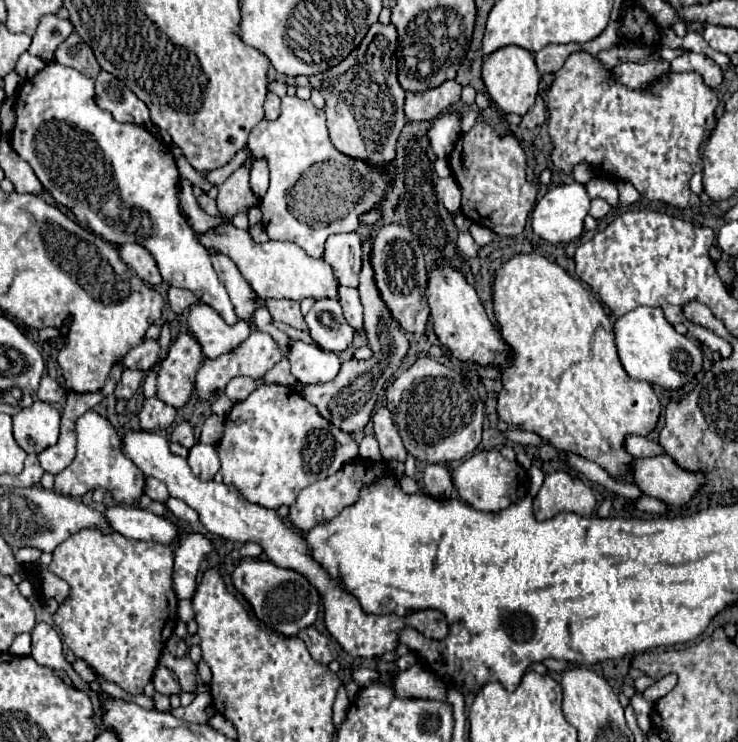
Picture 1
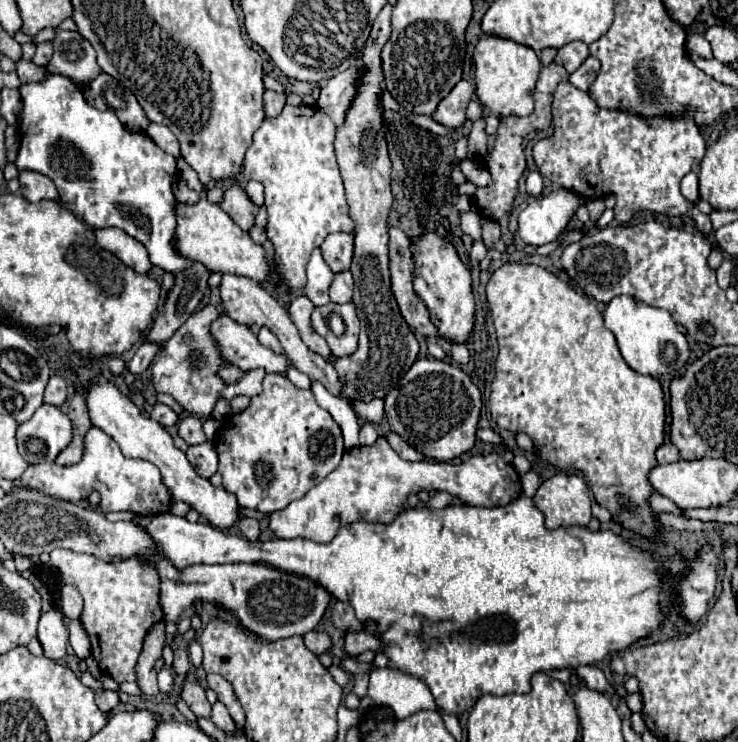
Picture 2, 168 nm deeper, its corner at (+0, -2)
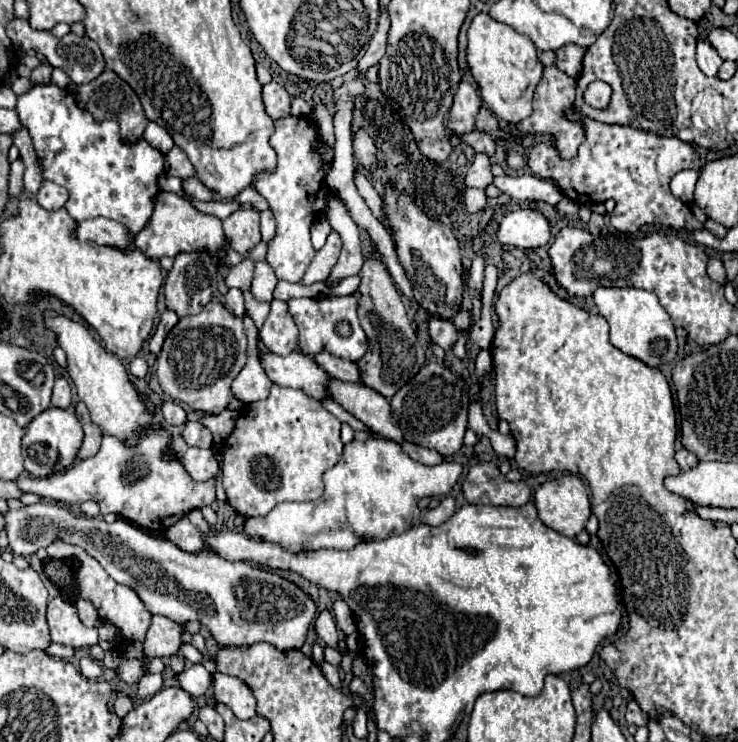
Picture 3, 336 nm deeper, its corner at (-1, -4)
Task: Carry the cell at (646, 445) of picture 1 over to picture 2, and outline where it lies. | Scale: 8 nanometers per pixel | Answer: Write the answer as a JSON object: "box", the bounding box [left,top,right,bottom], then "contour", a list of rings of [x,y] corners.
{"box":[657,442,679,464],"contour":[[[665,442],[657,450],[657,462],[659,464],[671,464],[671,462],[677,462],[677,460],[679,460],[679,450],[671,442]]]}

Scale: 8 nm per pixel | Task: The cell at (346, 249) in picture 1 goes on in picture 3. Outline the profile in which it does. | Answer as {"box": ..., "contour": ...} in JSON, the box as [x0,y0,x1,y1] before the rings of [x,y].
{"box":[302,232,342,286],"contour":[[[330,232],[326,244],[322,246],[320,252],[316,252],[314,260],[310,262],[310,266],[308,266],[308,270],[306,270],[304,278],[302,278],[302,284],[312,286],[312,284],[316,284],[316,282],[322,282],[322,280],[330,274],[332,266],[336,264],[338,256],[340,256],[340,250],[342,250],[340,234]]]}

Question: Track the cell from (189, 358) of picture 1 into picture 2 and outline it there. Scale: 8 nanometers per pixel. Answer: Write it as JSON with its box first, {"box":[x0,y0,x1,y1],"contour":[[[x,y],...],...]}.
{"box":[153,304,227,418],"contour":[[[207,304],[203,310],[195,312],[161,348],[153,362],[153,386],[157,392],[173,396],[187,412],[199,418],[211,418],[211,412],[221,398],[225,382],[217,374],[227,362],[211,334],[211,324],[219,318],[219,310]]]}

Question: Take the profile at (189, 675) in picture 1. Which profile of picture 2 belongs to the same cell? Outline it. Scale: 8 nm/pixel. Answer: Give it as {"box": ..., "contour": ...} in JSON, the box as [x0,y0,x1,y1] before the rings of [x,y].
{"box":[181,680,211,718],"contour":[[[197,680],[185,684],[181,698],[187,702],[187,706],[193,710],[195,716],[199,716],[199,718],[209,718],[211,716],[211,704],[207,702],[205,690],[201,688],[201,684]]]}

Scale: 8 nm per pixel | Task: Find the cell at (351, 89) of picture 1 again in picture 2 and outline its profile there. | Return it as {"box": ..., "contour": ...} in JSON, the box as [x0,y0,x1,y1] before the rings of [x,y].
{"box":[335,4,419,400],"contour":[[[385,4],[381,14],[377,16],[367,46],[363,50],[363,60],[367,60],[367,84],[363,84],[363,92],[355,96],[355,104],[351,104],[347,112],[347,120],[343,128],[337,128],[335,138],[335,154],[341,168],[341,176],[345,182],[345,194],[349,202],[349,216],[355,222],[355,254],[351,264],[351,274],[355,278],[353,302],[357,306],[357,316],[361,322],[359,348],[355,354],[347,358],[339,358],[335,362],[335,370],[343,380],[343,398],[345,400],[373,400],[385,398],[391,388],[407,374],[419,354],[419,342],[415,340],[411,328],[403,320],[399,306],[391,292],[389,280],[389,256],[387,256],[387,216],[391,210],[391,160],[387,154],[387,144],[383,136],[383,116],[377,112],[379,94],[383,90],[383,70],[381,70],[381,50],[391,34],[391,4]]]}

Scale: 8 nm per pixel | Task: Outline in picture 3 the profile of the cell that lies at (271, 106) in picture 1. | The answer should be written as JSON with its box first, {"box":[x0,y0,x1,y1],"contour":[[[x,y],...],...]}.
{"box":[262,82,290,120],"contour":[[[268,82],[264,88],[262,88],[262,100],[264,100],[264,108],[268,112],[270,118],[278,120],[278,118],[284,118],[290,114],[290,94],[276,82]]]}

